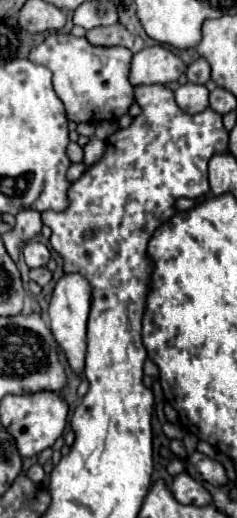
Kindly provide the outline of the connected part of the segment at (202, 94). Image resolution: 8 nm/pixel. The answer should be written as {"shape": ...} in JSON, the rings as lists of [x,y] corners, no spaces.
{"shape":[[[186,83],[180,85],[176,91],[176,103],[186,113],[202,113],[208,107],[208,89],[204,85]]]}

